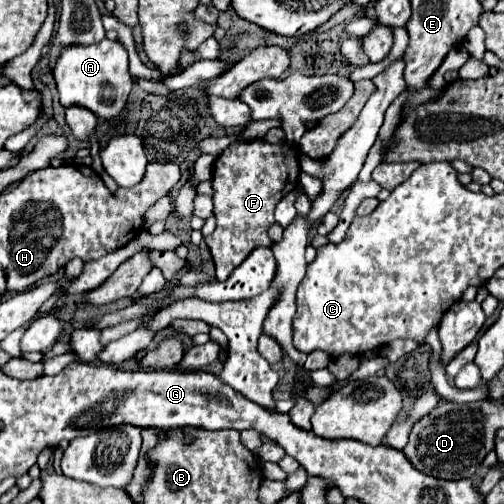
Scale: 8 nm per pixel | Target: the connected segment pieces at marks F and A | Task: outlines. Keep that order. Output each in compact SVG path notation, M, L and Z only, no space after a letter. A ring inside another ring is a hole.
M254 139L254 141L246 141L246 143L232 143L228 145L228 149L224 149L220 153L220 157L214 163L214 177L212 177L212 185L214 185L214 215L216 215L216 229L212 235L208 235L204 241L212 251L214 263L216 263L216 277L218 281L226 281L232 271L236 269L236 265L240 265L252 249L260 247L260 245L272 245L272 241L268 239L268 227L274 223L274 209L280 203L280 199L298 187L298 175L300 175L300 147L292 145L292 143L280 143L280 145L272 145L264 139Z
M102 39L100 43L92 45L62 47L52 73L60 91L60 103L64 107L82 105L96 113L100 119L116 117L116 113L124 109L128 93L132 89L132 75L128 71L128 51L118 39Z

